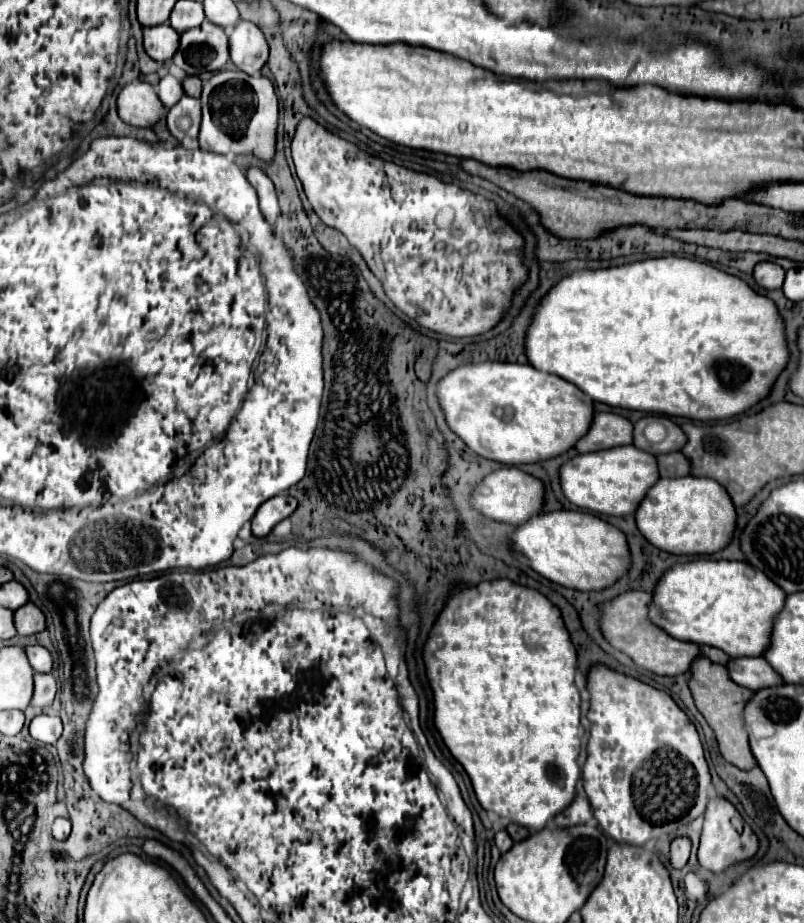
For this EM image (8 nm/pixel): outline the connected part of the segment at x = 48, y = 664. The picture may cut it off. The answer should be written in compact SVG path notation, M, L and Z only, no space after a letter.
M36 645L36 647L26 647L26 657L30 661L30 667L36 671L36 673L48 673L52 669L52 657L50 653Z

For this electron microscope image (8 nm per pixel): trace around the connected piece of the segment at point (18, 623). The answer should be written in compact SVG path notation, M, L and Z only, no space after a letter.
M34 603L22 605L20 609L14 611L14 627L20 637L40 633L40 631L44 631L44 615L40 613L40 609Z

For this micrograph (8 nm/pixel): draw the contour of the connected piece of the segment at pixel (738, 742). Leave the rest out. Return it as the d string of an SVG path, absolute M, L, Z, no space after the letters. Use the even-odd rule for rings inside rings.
M696 657L690 665L690 673L692 673L692 677L690 677L688 687L694 697L696 709L704 715L706 723L712 727L712 731L718 739L722 757L740 769L750 769L752 765L756 765L756 761L748 749L748 735L744 733L744 723L740 717L740 709L744 709L744 701L748 701L748 697L752 697L752 691L736 685L732 679L728 679L728 671L724 665L716 665L706 657ZM744 693L746 693L746 699L744 699Z

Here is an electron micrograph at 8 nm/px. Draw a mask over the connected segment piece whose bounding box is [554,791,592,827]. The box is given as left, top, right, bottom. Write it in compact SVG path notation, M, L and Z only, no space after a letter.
M580 791L576 795L576 801L568 809L564 809L564 813L554 817L554 823L556 823L556 827L572 827L572 825L580 825L580 823L586 825L590 819L592 819L590 803L588 803L586 795Z

